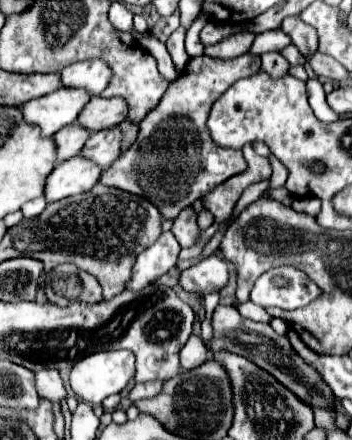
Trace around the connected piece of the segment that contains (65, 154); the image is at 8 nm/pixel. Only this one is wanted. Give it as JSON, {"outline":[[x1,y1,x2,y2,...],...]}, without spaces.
{"outline":[[69,124,53,134,53,140,57,144,57,162,69,160,77,156,77,152,83,148,85,140,91,136,89,130,81,128,79,124]]}

